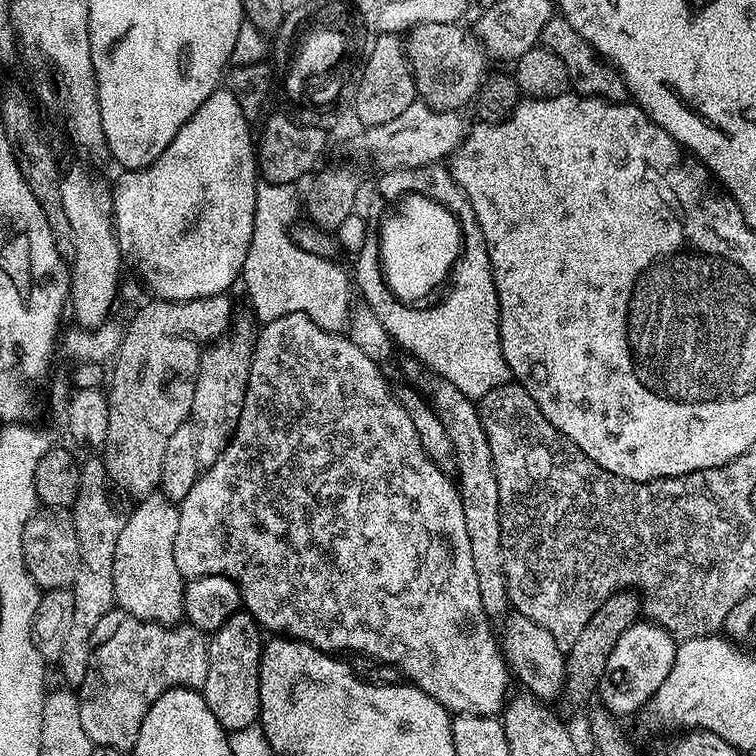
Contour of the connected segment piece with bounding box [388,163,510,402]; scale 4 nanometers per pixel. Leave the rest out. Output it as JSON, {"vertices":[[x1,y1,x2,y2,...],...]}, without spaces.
{"vertices":[[439,163,422,165,420,168,400,168,398,178,394,182,388,182,388,188,400,191,401,194,416,193,418,195,431,196,442,206,446,207,459,220,461,234,463,236,463,251,451,268,450,285,452,289,439,301,440,303,440,360,436,360,436,372,446,382,452,382,454,386,471,398,473,402,479,400,490,390,509,383,510,373,506,366,506,358,502,354,500,345,500,307,498,306,498,294,492,277,490,266,490,254,486,250,486,238,482,238,482,226,478,226,478,218,474,214,474,206,466,198,466,194,454,182,451,171]]}

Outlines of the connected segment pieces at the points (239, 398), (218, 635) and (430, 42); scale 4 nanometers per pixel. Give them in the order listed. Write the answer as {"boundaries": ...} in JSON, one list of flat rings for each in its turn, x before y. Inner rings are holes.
{"boundaries":[[[237,315,223,336,212,341,200,353,200,369,194,386,191,423,196,434,198,466,203,470,218,462,228,439,238,426,244,405,244,391,248,385,248,370,252,348,256,345,257,325,251,315]],[[246,610,234,613,217,632,211,633,208,642,208,673,202,689,204,701,210,706,214,718,229,733,251,728,260,714,258,698,258,670,262,629]],[[438,22,418,24,407,52,419,77,418,100,435,111,459,113,467,104,469,107,479,94,490,68,489,57,479,40,469,29,467,32,460,27,464,26]]]}

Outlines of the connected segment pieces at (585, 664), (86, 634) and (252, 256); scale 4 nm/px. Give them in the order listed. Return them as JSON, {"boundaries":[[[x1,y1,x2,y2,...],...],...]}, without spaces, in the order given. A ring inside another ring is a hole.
{"boundaries":[[[632,590,615,592,602,606,598,606,594,618,586,622,586,630,578,634,578,642,574,642,574,646,566,654,563,699,568,699,572,704,584,704,591,696,593,699,597,695,606,662,610,662,610,650,614,650,618,638,622,638,624,631,637,623,641,616,640,597]],[[103,459,83,461,80,464,80,485,78,498,71,506,74,530,78,534,78,574,70,585,74,598,74,615,70,617,70,627,66,629,66,642,62,642,62,654,58,661,60,672,67,683,79,686,86,674,86,666,92,649,88,643,94,634,94,626,99,619,113,611,116,603,113,587,114,548,118,541,122,516,116,513,112,505,112,496,108,493,110,481]],[[260,182,256,185,256,201,254,202,254,224,252,237,246,250,246,260,242,269,242,284,248,291,248,300,252,303,251,315,261,325,282,318,286,314,302,314,310,318,318,326,325,328,327,332,343,333,349,327,350,310,354,297,354,288,350,283,349,273,343,272,338,265,332,264,331,259,318,254,306,254,298,250,298,246,292,241,290,231,298,219,298,192,290,184,270,184]]]}

